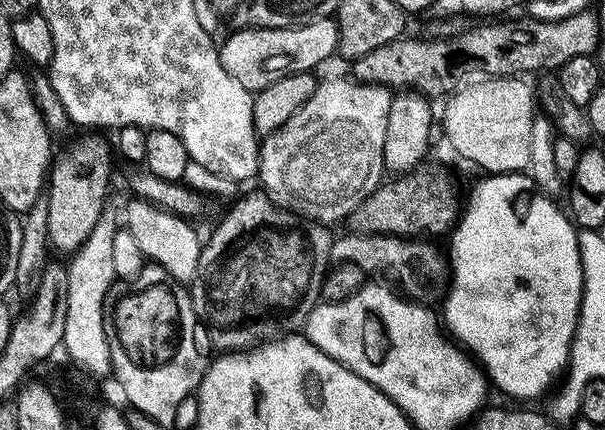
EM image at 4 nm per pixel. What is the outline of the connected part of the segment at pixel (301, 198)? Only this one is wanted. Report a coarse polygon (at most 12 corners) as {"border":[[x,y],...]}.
{"border":[[350,78],[261,143],[261,189],[333,228],[387,177],[395,95]]}

